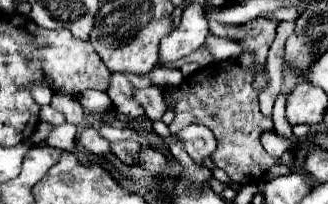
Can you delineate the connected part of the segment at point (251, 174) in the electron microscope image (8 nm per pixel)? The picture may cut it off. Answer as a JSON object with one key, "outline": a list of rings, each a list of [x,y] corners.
{"outline":[[[225,60],[201,68],[177,88],[175,86],[163,88],[167,108],[175,112],[169,130],[175,134],[187,124],[203,124],[211,128],[217,138],[217,150],[211,154],[215,166],[227,172],[227,176],[241,186],[257,184],[275,162],[281,162],[269,156],[261,146],[261,134],[273,130],[273,120],[271,116],[261,114],[253,82],[255,70],[243,68],[241,62]]]}

